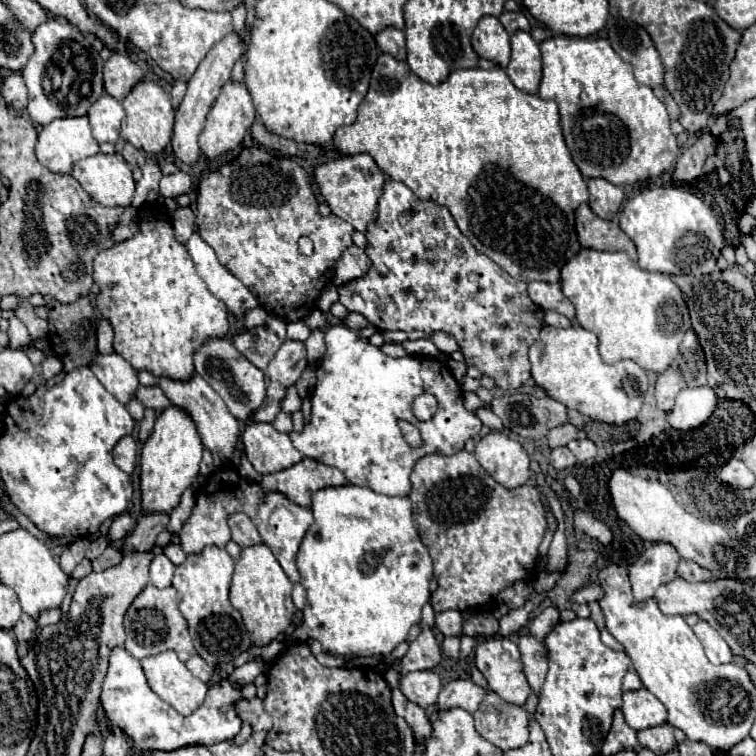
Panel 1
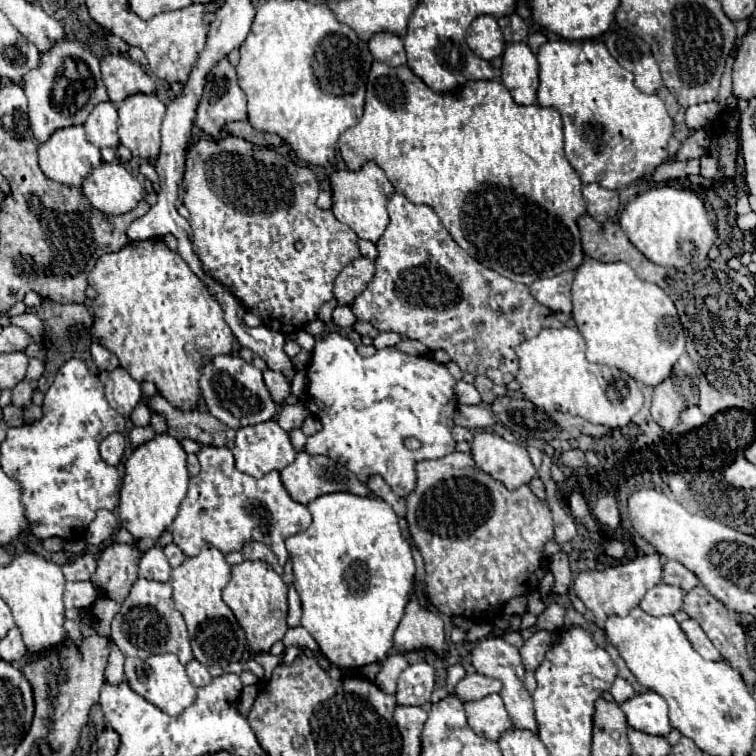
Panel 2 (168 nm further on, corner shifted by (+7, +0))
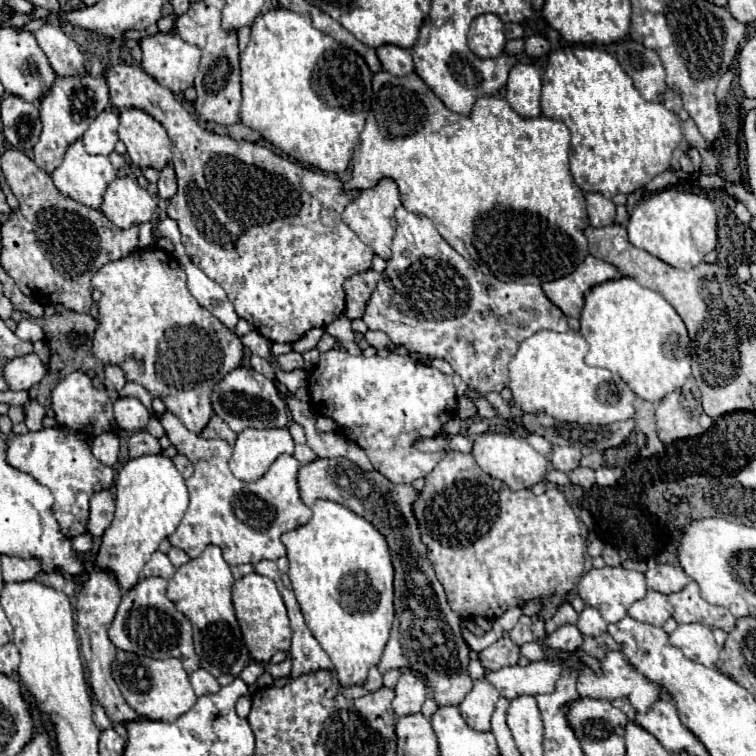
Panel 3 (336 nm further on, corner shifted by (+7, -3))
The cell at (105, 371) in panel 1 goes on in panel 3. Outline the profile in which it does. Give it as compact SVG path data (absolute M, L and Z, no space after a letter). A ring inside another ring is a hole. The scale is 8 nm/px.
M118 398L114 402L114 418L116 418L116 424L120 426L120 430L140 432L148 426L150 412L136 398Z

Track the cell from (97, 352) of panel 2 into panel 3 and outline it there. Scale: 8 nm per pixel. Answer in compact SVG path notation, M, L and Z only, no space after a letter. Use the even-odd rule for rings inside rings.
M106 366L104 372L106 372L106 382L104 382L106 388L120 392L120 390L124 388L124 384L126 384L124 372L122 372L118 366Z

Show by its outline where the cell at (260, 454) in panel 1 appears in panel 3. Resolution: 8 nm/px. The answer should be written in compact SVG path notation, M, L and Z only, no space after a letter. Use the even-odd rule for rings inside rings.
M246 428L234 444L230 470L238 480L254 482L280 454L294 454L294 440L288 428Z

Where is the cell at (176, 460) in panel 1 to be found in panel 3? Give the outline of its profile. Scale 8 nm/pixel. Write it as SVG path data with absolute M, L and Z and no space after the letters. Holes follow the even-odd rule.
M158 454L128 460L118 472L116 512L112 524L104 530L96 566L110 570L122 590L134 588L144 564L158 550L158 544L176 530L186 508L188 490L170 458Z

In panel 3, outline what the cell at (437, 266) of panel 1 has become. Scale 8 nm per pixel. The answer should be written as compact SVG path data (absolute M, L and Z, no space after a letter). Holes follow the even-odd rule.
M398 208L396 210L396 220L398 220L398 230L396 230L396 236L394 236L394 242L392 242L392 258L388 260L388 266L384 270L384 280L378 282L374 294L370 296L368 300L368 306L366 306L366 312L364 312L364 322L368 326L368 330L380 330L380 332L386 332L390 336L390 340L396 344L396 346L404 346L408 352L418 352L418 354L424 354L428 358L442 358L446 360L454 372L458 376L462 376L462 380L468 384L468 388L480 392L480 394L488 394L488 392L500 392L506 384L508 384L508 362L512 360L512 356L516 354L518 350L518 344L526 338L530 338L532 334L536 334L538 330L554 330L554 332L566 332L568 330L568 322L566 322L566 316L560 312L560 308L556 308L556 304L552 304L548 300L548 296L544 294L542 286L536 286L536 284L516 284L516 282L500 282L496 280L494 276L486 276L480 272L480 268L476 268L476 264L468 262L466 258L462 258L434 228L432 220L428 218L422 218L422 216L416 216L412 212L408 212L406 208Z

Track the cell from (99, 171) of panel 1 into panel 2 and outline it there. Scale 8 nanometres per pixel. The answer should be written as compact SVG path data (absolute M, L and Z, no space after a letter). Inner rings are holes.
M118 161L102 163L92 169L92 173L84 177L82 191L104 215L128 213L138 205L138 201L142 201L142 185Z

